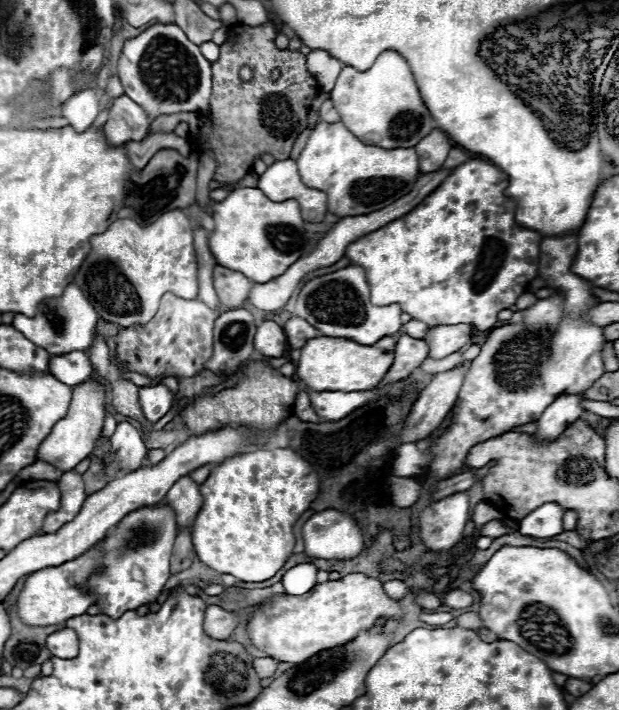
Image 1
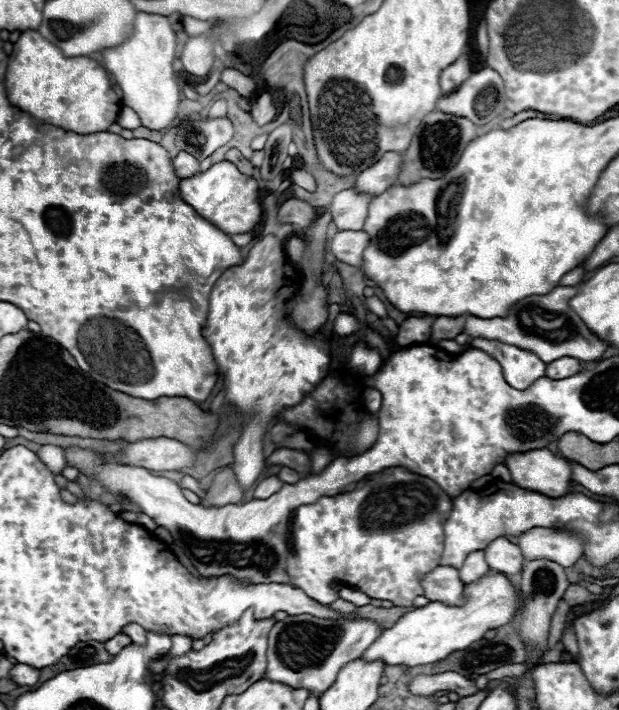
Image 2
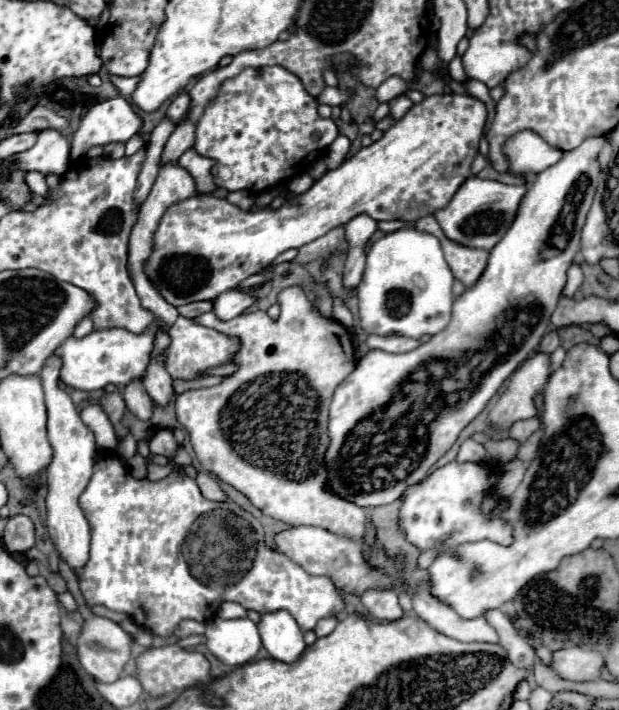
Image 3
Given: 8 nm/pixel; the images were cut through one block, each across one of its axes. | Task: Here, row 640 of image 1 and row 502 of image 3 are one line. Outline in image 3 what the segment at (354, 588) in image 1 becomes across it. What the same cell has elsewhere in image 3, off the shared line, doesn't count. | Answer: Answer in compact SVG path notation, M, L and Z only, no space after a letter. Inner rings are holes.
M298 286L284 288L278 294L278 306L278 320L270 320L266 312L242 314L228 322L218 320L214 312L198 316L198 324L240 340L238 350L230 358L232 364L238 364L238 370L216 386L178 394L174 398L176 418L188 430L202 468L240 490L264 514L290 526L320 526L340 536L364 538L364 526L368 522L364 508L334 496L334 492L326 492L326 466L322 464L322 456L330 442L326 432L328 406L334 388L354 370L356 364L352 340L342 324L314 312L312 302Z

